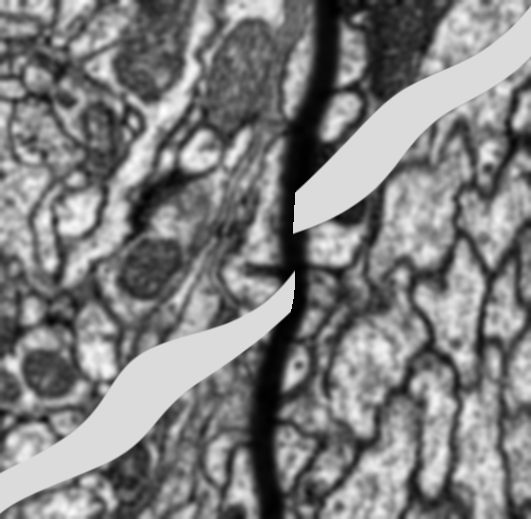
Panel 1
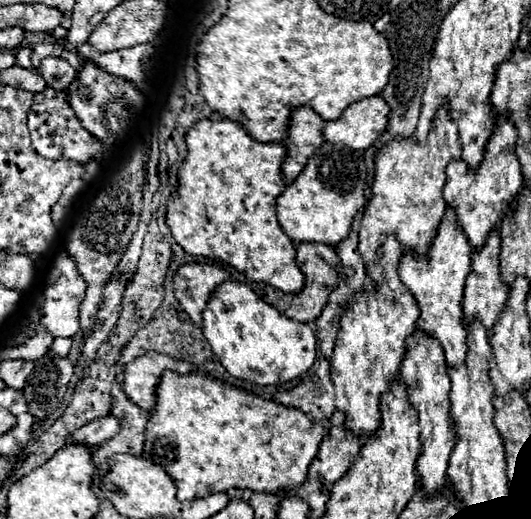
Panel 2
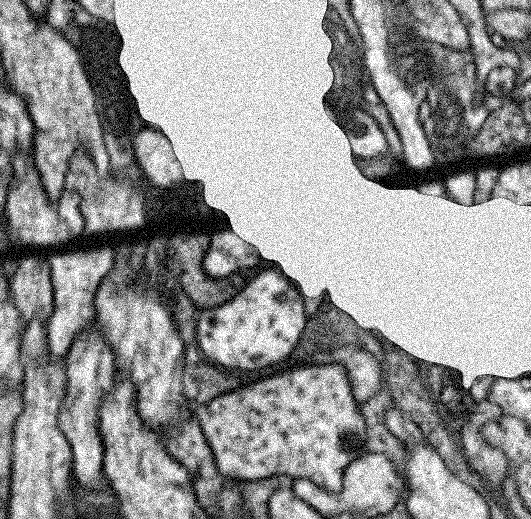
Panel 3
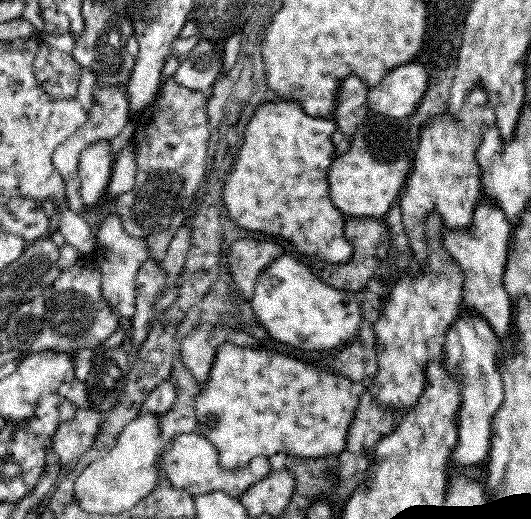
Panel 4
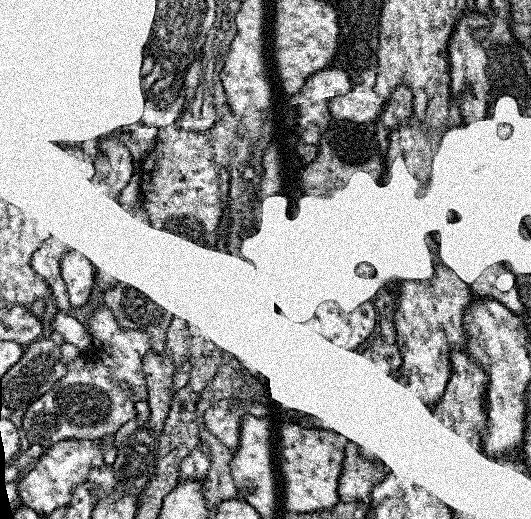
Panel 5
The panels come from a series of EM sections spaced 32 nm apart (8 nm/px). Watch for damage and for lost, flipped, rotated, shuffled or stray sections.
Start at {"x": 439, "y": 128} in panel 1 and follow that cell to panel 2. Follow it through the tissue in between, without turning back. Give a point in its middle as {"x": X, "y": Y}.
{"x": 478, "y": 32}

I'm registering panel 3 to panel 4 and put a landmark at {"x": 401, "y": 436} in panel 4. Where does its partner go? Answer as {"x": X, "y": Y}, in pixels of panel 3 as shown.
{"x": 160, "y": 460}

